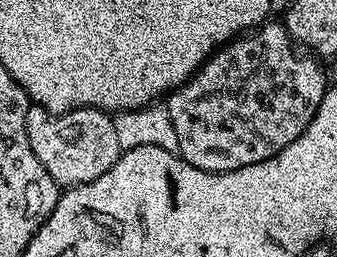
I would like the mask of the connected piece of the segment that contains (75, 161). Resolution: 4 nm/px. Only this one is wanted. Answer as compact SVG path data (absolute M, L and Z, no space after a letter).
M28 106L27 136L33 153L37 153L37 161L45 165L45 173L49 173L61 189L97 181L101 173L113 169L121 154L114 118L95 107L76 107L73 111L52 113L43 107Z

